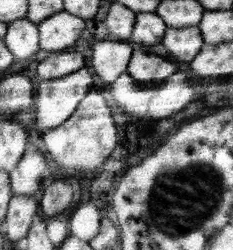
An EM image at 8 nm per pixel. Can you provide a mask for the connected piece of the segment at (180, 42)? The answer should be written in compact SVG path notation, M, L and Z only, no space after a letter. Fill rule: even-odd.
M167 26L162 45L180 61L192 61L203 46L203 37L198 26Z

